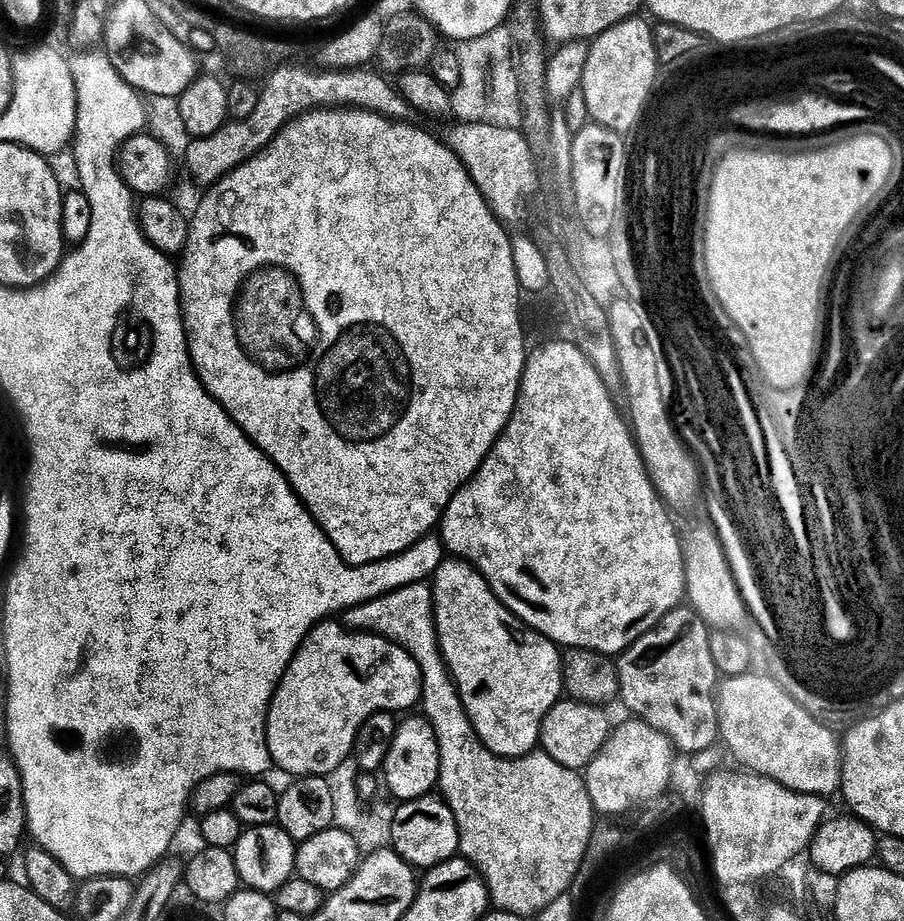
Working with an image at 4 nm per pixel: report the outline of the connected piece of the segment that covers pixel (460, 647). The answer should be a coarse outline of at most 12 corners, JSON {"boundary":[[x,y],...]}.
{"boundary":[[467,560],[431,577],[440,650],[476,737],[537,751],[561,649]]}

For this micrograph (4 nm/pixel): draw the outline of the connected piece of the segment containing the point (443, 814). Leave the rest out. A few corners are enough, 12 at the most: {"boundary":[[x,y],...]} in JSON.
{"boundary":[[406,800],[392,818],[391,847],[427,870],[460,851],[447,800]]}

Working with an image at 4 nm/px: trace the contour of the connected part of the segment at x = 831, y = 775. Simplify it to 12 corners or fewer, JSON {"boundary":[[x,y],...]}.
{"boundary":[[769,675],[717,687],[745,771],[800,794],[841,787],[842,748]]}

